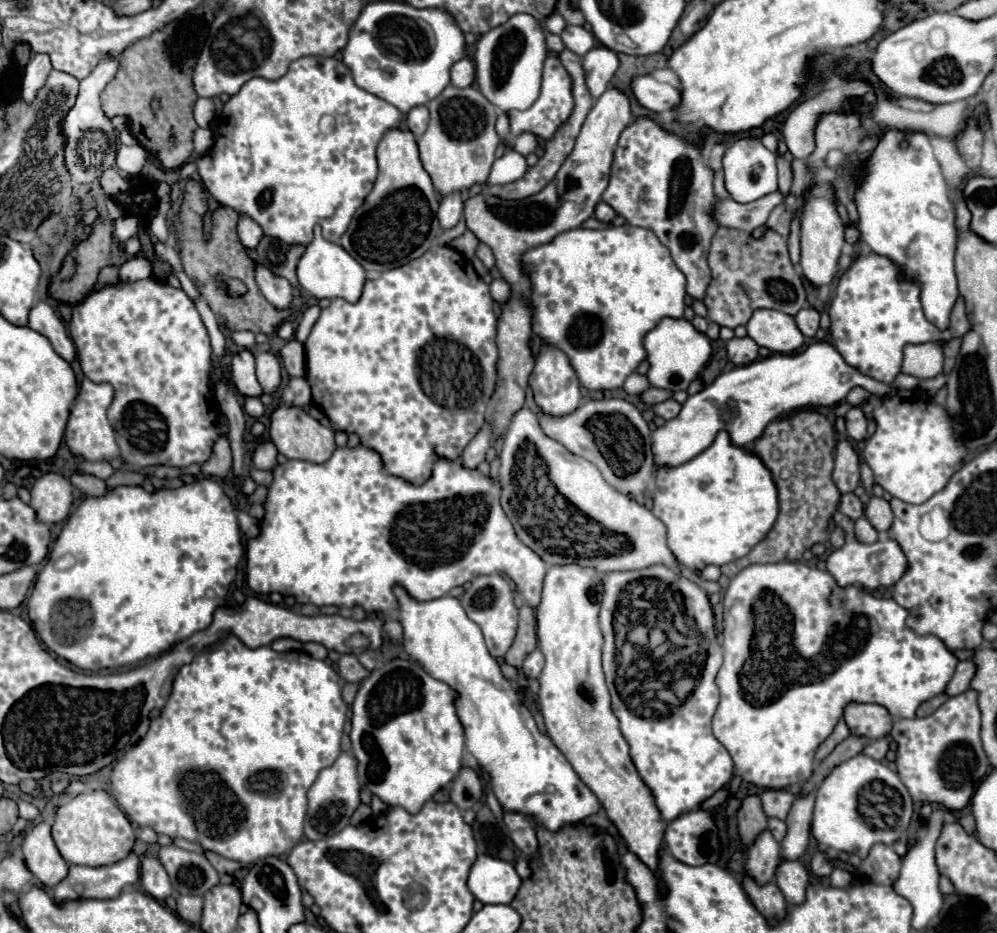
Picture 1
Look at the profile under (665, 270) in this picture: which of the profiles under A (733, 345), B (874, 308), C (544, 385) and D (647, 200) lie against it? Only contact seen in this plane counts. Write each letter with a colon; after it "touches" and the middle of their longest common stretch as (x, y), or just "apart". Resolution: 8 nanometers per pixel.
A: apart
B: apart
C: touches (568, 359)
D: touches (666, 247)

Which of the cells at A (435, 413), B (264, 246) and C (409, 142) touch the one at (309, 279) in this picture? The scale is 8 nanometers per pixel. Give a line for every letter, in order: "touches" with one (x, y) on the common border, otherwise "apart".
A: touches (351, 301)
B: touches (296, 268)
C: touches (354, 258)

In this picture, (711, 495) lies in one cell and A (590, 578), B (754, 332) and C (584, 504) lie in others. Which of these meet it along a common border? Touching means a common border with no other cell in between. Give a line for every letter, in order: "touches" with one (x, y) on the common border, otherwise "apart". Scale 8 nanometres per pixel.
A: apart
B: apart
C: touches (666, 535)

